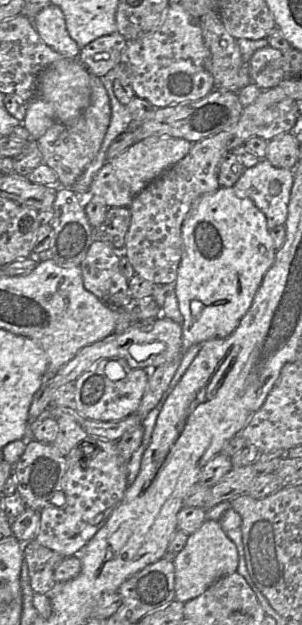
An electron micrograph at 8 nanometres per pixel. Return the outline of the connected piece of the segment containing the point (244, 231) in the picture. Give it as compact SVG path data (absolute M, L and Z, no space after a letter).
M220 187L213 193L201 197L188 214L182 227L182 258L177 272L177 279L174 284L178 307L183 316L182 323L182 352L192 345L202 344L214 338L229 336L238 326L241 318L249 310L254 297L261 286L267 271L272 267L276 259L276 252L270 229L267 226L267 218L264 213L248 197L239 197L234 187Z

